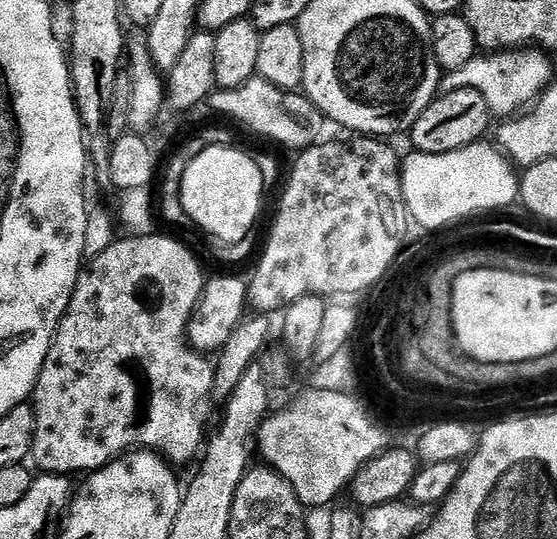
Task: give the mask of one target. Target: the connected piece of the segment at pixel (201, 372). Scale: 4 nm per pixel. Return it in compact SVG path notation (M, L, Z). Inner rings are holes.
M131 235L124 236L123 241L121 239L115 240L112 245L108 246L102 254L97 254L95 257L89 258L88 264L83 268L82 272L78 275L78 282L74 288L74 294L70 300L70 305L66 309L66 314L62 316L61 321L58 322L58 329L54 332L54 342L50 345L48 355L44 359L44 367L40 371L38 381L34 385L34 391L32 394L32 404L34 406L34 418L36 419L36 427L34 428L34 447L32 450L32 461L35 461L39 465L43 474L56 473L59 475L75 475L74 473L82 473L81 475L89 475L94 472L95 469L103 469L109 461L115 461L117 457L121 457L123 453L129 453L131 451L153 451L161 455L171 466L179 467L185 461L190 461L199 456L203 452L204 442L208 437L208 428L206 424L210 421L210 404L214 401L214 395L216 396L216 388L214 386L214 370L215 366L212 364L209 356L203 355L194 349L190 345L190 339L188 336L188 330L190 327L190 317L194 314L194 308L197 307L198 302L202 300L202 291L206 287L207 278L202 277L202 265L194 258L194 253L190 249L185 249L178 241L173 241L170 237L160 237L160 235L153 235L148 237L134 237Z

